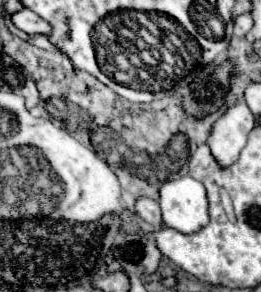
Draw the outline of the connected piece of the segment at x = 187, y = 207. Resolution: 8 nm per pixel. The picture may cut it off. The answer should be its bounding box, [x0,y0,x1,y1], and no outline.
[159,176,209,234]

